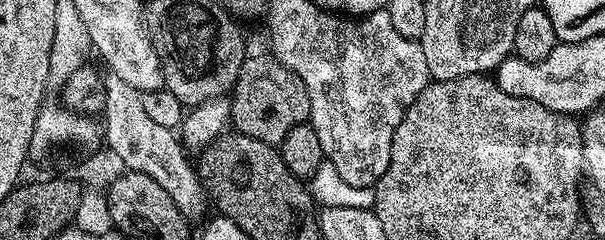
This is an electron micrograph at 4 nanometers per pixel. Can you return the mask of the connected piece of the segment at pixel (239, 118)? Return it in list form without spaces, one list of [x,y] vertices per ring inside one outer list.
[[[257,56],[254,60],[253,57],[246,59],[245,65],[242,66],[231,93],[233,105],[231,124],[238,133],[249,135],[259,142],[279,146],[283,138],[291,134],[291,130],[308,121],[311,98],[299,74],[280,64],[276,58],[266,56]]]

